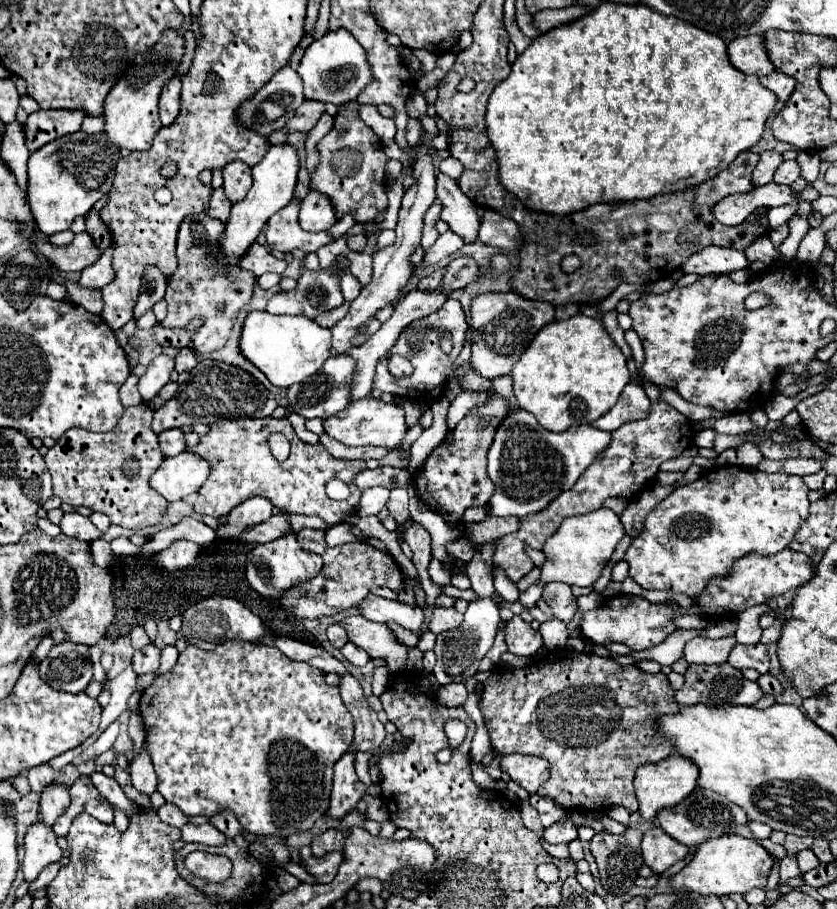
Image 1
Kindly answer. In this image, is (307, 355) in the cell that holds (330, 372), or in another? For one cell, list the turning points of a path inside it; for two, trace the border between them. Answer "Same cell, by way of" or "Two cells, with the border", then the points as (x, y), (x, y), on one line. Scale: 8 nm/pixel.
Two cells, with the border (286, 390), (289, 390), (289, 387), (292, 387), (294, 384), (304, 382), (306, 378), (320, 371), (323, 363), (333, 353)

